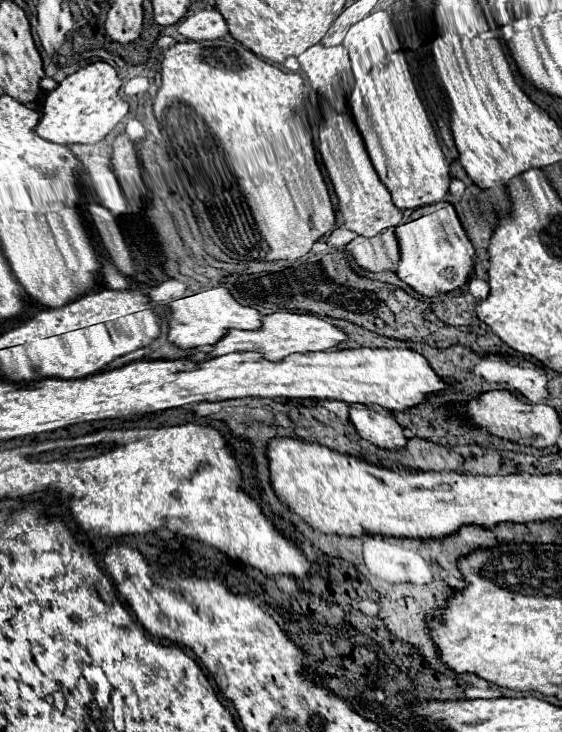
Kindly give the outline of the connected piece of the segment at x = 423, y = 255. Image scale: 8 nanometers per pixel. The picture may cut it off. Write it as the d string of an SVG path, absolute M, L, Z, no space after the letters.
M444 202L444 208L438 212L396 226L396 238L400 244L400 262L396 274L422 296L452 292L464 286L474 272L474 246L462 230L454 206L448 202Z

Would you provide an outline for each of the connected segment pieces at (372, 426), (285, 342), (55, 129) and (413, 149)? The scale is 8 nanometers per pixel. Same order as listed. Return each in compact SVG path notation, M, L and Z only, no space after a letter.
M354 404L350 406L350 422L360 434L360 438L366 438L378 448L400 450L406 446L406 436L404 436L402 426L388 412L382 414L366 406Z
M280 310L276 314L268 314L262 318L260 330L230 330L208 354L208 358L224 356L230 352L262 352L266 360L278 362L294 352L316 352L316 350L330 350L338 344L346 342L348 334L342 328L336 328L334 324L326 322L320 316L314 314L296 314Z
M94 62L78 72L66 76L56 90L46 96L42 118L36 126L36 134L56 144L98 144L126 114L128 104L118 96L122 80L116 70L106 62Z
M378 10L356 22L344 38L344 48L350 54L352 72L356 78L350 108L354 112L358 128L372 128L372 134L364 134L368 148L374 146L370 144L372 136L376 136L380 142L388 166L374 168L384 186L390 190L392 202L398 210L414 210L426 204L440 202L449 191L450 164L440 150L434 128L420 102L406 58L396 56L400 54L400 40L390 16Z

